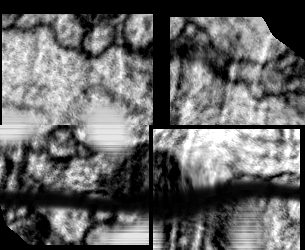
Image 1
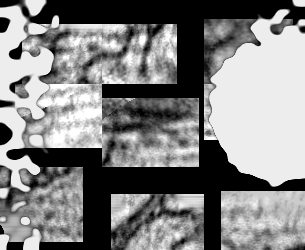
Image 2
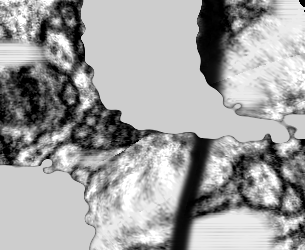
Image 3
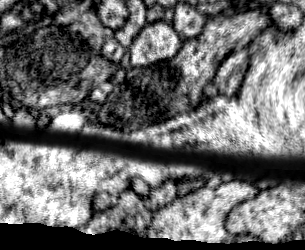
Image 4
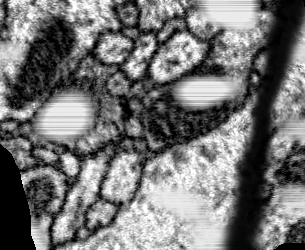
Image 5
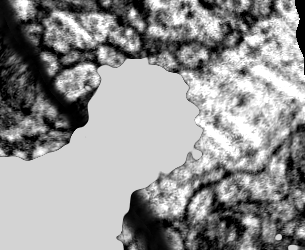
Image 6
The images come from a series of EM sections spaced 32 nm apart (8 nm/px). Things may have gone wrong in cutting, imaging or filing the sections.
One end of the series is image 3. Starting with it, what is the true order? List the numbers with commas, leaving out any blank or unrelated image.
3, 2, 5, 6, 4, 1

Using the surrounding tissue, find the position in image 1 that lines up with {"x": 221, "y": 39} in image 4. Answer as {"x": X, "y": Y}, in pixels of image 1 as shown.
{"x": 55, "y": 173}

